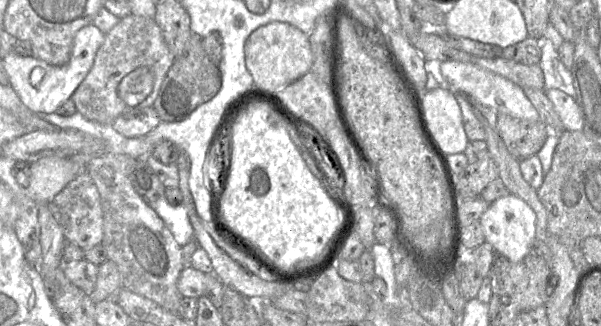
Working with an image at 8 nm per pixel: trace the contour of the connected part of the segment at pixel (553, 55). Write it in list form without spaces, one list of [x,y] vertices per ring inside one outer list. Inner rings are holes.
[[[541,37],[538,40],[541,49],[541,57],[538,65],[542,69],[544,76],[543,90],[559,89],[574,99],[576,92],[572,75],[570,70],[561,62],[558,50],[547,38]]]

